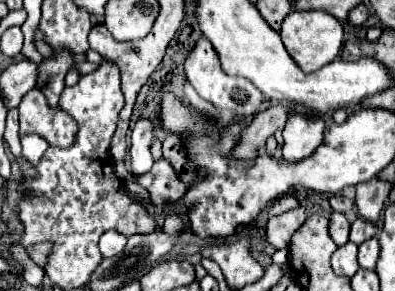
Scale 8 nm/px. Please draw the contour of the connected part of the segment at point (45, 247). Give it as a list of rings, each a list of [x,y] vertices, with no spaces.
[[[35,243],[33,247],[27,247],[27,255],[39,267],[43,267],[45,265],[45,259],[49,259],[49,251],[53,251],[53,243]]]

